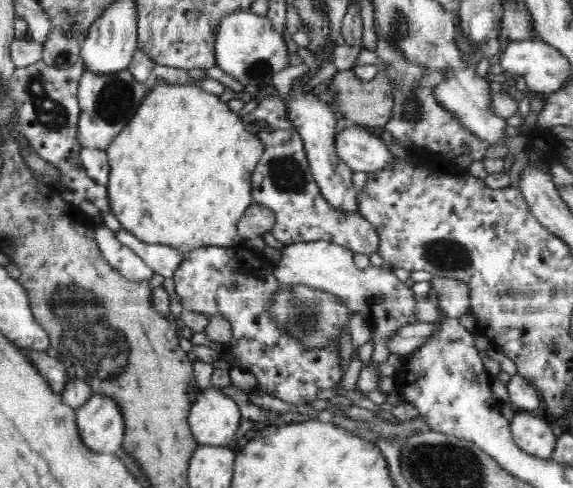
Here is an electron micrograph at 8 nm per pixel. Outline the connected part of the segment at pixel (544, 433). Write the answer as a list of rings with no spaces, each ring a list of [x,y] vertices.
[[[519,410],[510,420],[510,430],[522,451],[540,459],[551,459],[557,441],[544,418],[534,416],[528,410]]]

